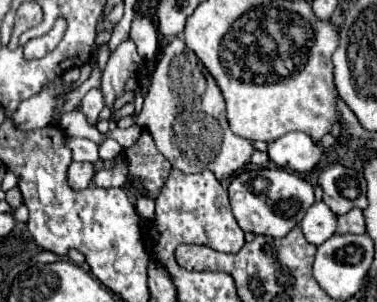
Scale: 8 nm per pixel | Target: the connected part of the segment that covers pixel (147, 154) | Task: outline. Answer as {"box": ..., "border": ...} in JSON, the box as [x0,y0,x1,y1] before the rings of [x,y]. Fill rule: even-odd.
{"box":[124,130,172,198],"border":[[[142,130],[136,144],[124,150],[124,156],[128,162],[128,178],[124,190],[132,192],[136,198],[158,198],[172,166],[156,150],[150,132]],[[136,184],[140,186],[140,190],[136,188]]]}

